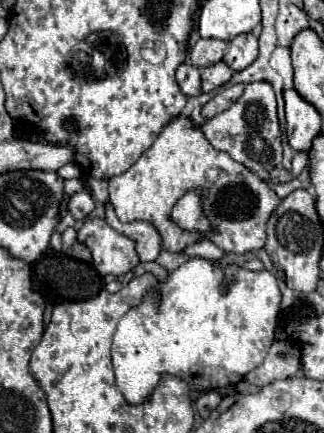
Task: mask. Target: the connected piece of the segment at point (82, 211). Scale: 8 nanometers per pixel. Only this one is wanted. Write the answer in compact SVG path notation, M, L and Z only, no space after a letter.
M82 190L82 192L72 194L72 196L68 198L68 204L66 204L66 206L68 206L70 214L72 214L76 220L82 220L82 218L86 218L86 216L94 210L94 200L92 200L90 192Z

